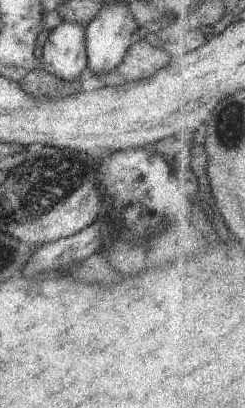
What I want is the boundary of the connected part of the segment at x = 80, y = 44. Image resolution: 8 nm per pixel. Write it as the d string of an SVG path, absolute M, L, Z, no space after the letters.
M62 21L51 31L43 49L41 67L65 82L84 77L88 67L85 26Z

